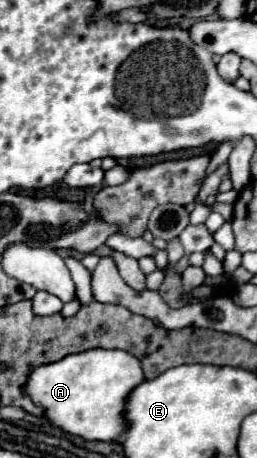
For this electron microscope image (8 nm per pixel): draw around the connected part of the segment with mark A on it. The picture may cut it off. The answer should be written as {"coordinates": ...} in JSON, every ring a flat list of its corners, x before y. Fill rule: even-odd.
{"coordinates":[[90,349,68,355,52,365,36,367,24,391,38,407,44,407,44,417,50,419,54,427,88,441,114,441,128,431,124,417,126,401,142,381,142,363,132,353,122,349]]}

